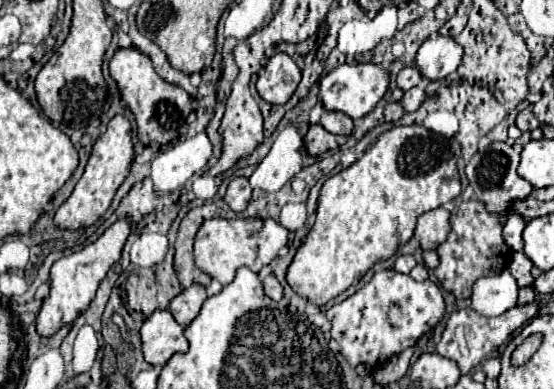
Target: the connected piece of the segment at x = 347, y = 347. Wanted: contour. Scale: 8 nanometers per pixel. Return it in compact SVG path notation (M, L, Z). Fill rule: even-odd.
M380 270L356 294L326 310L332 322L332 338L340 344L340 352L352 368L364 364L368 370L384 364L400 354L424 334L430 334L444 314L440 288L432 280L416 282L408 274L396 270Z

